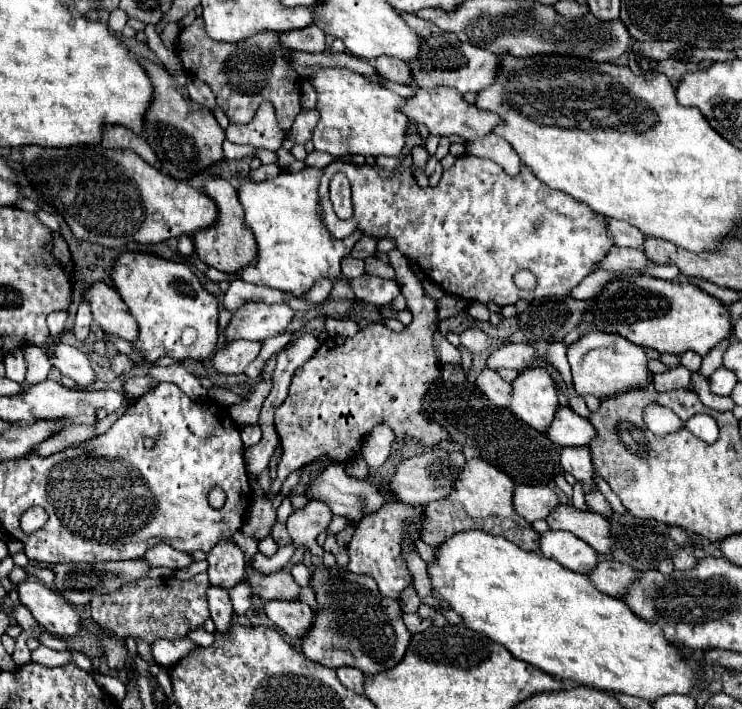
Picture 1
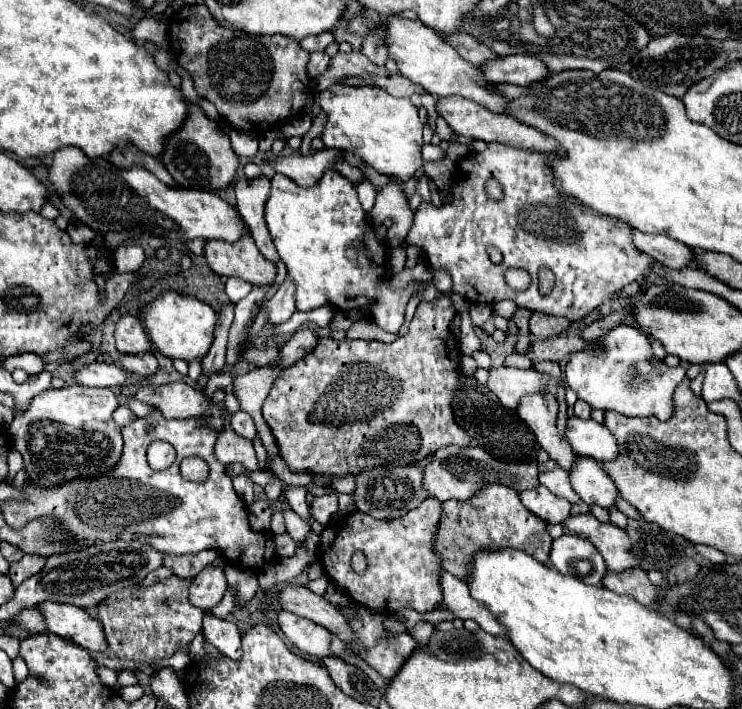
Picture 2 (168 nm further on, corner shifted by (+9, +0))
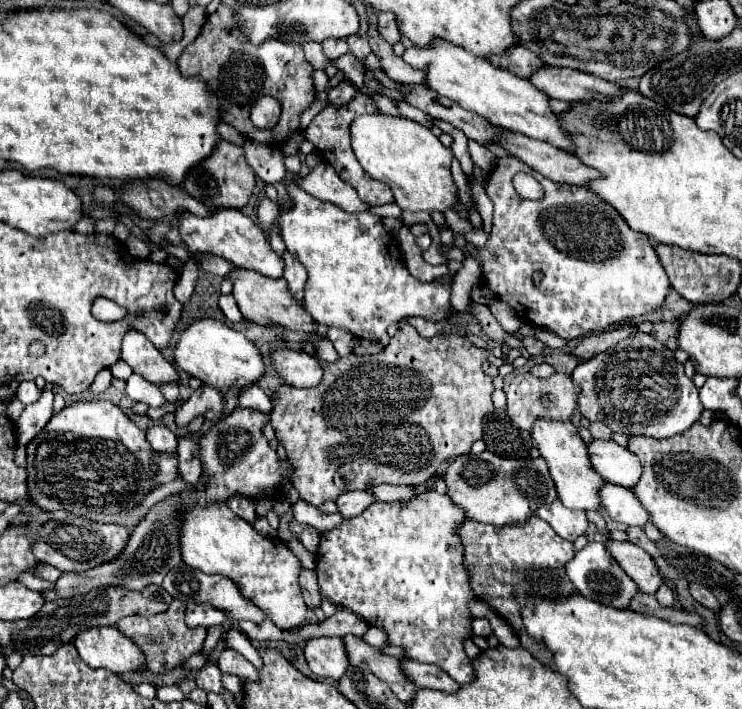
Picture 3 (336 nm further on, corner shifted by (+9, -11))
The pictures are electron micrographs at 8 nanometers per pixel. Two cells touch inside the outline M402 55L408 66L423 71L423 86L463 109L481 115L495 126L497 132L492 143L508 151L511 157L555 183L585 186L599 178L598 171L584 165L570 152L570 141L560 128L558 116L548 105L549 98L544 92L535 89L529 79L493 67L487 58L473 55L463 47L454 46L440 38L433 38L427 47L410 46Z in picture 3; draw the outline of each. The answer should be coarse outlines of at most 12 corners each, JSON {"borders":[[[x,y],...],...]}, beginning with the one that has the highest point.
{"borders":[[[433,38],[423,86],[495,127],[570,151],[529,79]],[[496,127],[493,142],[555,183],[599,178],[570,151]]]}

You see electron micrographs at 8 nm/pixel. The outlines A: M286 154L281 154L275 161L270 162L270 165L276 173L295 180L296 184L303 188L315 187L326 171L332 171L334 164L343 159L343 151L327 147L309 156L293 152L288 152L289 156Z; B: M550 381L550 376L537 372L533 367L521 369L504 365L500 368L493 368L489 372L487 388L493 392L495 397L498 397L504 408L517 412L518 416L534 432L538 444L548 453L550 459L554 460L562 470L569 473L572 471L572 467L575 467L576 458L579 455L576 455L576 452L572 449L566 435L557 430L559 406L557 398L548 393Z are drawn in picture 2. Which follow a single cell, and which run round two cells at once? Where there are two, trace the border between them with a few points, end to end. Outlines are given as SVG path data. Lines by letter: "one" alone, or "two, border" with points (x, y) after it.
A: one
B: two, border (547, 393), (534, 392), (526, 394), (519, 401), (515, 410)

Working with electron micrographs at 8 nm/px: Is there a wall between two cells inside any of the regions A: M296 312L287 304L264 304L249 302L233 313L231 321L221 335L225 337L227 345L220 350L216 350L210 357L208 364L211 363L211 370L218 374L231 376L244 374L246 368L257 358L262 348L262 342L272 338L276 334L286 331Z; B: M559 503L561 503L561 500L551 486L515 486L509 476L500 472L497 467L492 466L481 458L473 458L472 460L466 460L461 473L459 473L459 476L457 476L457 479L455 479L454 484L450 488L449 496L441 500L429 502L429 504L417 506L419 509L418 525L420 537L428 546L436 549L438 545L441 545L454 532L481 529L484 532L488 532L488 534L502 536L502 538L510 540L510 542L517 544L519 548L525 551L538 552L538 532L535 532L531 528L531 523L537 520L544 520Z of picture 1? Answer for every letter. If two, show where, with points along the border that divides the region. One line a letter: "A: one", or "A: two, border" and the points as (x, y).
A: two, border (227, 343), (234, 339), (251, 339), (261, 343)
B: two, border (515, 486), (511, 498), (512, 508), (530, 523)

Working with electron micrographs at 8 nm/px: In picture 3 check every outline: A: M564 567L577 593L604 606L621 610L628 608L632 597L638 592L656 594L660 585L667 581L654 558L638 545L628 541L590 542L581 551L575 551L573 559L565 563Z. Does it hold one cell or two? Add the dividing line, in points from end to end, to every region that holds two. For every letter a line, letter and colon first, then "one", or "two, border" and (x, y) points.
A: two, border (603, 543), (605, 550), (636, 585), (638, 591)

